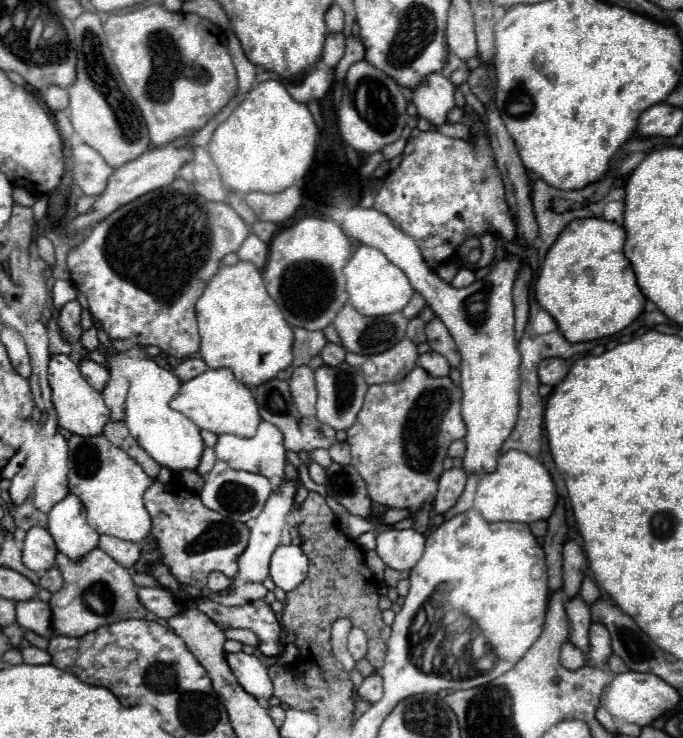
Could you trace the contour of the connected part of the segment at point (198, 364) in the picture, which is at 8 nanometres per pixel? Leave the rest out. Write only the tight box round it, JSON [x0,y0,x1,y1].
[174,357,208,383]

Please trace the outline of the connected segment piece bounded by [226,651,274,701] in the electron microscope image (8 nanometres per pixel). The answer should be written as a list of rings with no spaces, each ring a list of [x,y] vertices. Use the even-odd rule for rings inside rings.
[[[240,651],[236,655],[226,655],[226,659],[246,693],[262,701],[268,701],[274,695],[266,665],[256,655],[246,655]]]

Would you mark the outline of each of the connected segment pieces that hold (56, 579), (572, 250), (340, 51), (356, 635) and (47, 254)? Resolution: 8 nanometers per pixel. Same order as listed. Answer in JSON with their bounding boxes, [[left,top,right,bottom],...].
[[40,567,62,593],[536,217,646,343],[322,33,344,67],[348,627,366,661],[36,235,56,267]]

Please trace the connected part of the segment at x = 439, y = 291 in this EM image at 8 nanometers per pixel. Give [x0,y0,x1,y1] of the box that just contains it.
[338,207,520,473]

